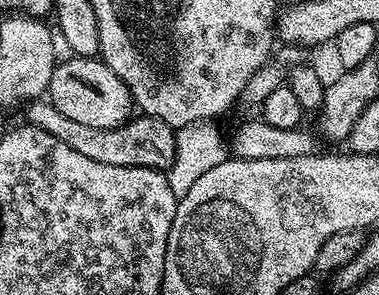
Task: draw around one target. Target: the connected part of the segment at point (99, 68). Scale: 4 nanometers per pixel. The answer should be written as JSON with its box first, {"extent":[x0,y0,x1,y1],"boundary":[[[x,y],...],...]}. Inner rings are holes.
{"extent":[47,56,133,128],"boundary":[[[72,56],[68,61],[56,63],[47,92],[51,104],[57,106],[61,114],[85,126],[116,128],[133,115],[129,86],[125,86],[125,82],[121,82],[121,78],[117,78],[117,74],[113,74],[113,70],[101,58]]]}

